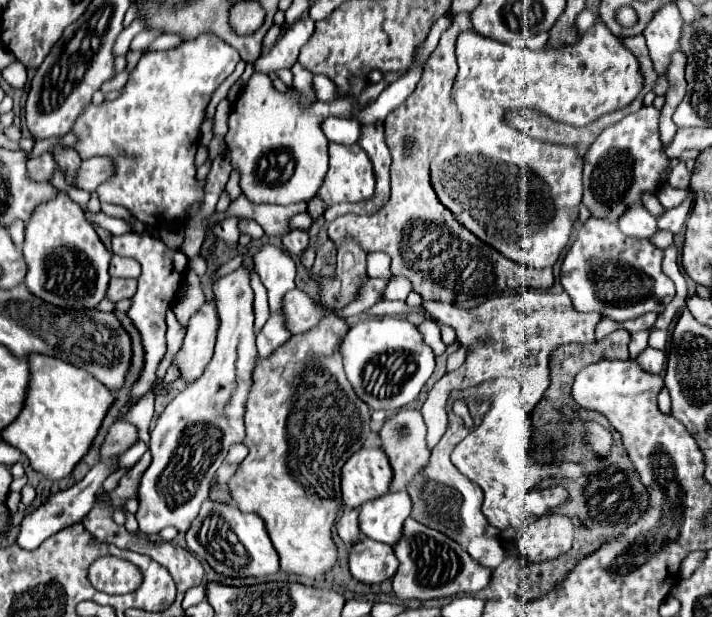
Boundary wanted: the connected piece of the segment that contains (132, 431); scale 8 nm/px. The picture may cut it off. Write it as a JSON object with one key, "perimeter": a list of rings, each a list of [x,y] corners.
{"perimeter":[[[119,421],[111,427],[103,447],[101,447],[101,457],[103,461],[109,461],[121,453],[125,453],[133,443],[139,441],[139,431],[135,425],[127,421]]]}

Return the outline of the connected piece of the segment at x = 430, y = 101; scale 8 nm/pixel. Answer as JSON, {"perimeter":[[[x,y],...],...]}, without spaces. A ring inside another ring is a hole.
{"perimeter":[[[469,13],[453,15],[453,23],[441,35],[437,49],[429,55],[415,91],[383,121],[385,141],[391,153],[390,197],[387,205],[375,215],[343,215],[329,225],[329,237],[335,245],[343,237],[351,235],[367,253],[385,251],[391,257],[391,275],[407,277],[413,291],[419,293],[423,301],[463,303],[477,297],[491,297],[493,293],[507,289],[525,287],[525,271],[521,271],[521,265],[513,263],[509,271],[509,261],[495,261],[503,257],[499,257],[491,245],[477,239],[469,229],[459,225],[453,213],[439,203],[429,179],[431,161],[435,159],[455,119],[455,107],[451,103],[451,87],[457,75],[455,39],[459,31],[467,29],[471,29]],[[407,137],[415,141],[415,147],[411,157],[405,159],[403,143]]]}

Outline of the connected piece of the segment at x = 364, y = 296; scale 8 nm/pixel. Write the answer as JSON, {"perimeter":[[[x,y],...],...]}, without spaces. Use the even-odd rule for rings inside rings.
{"perimeter":[[[369,278],[358,291],[356,299],[341,311],[332,310],[338,316],[347,318],[371,308],[379,301],[385,291],[387,281],[382,278]]]}

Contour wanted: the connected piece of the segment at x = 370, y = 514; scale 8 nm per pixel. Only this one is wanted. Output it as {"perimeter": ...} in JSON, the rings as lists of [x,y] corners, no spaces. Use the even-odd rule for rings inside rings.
{"perimeter":[[[407,491],[387,493],[367,501],[359,509],[359,525],[365,537],[395,547],[403,537],[403,523],[411,515],[411,497]]]}

